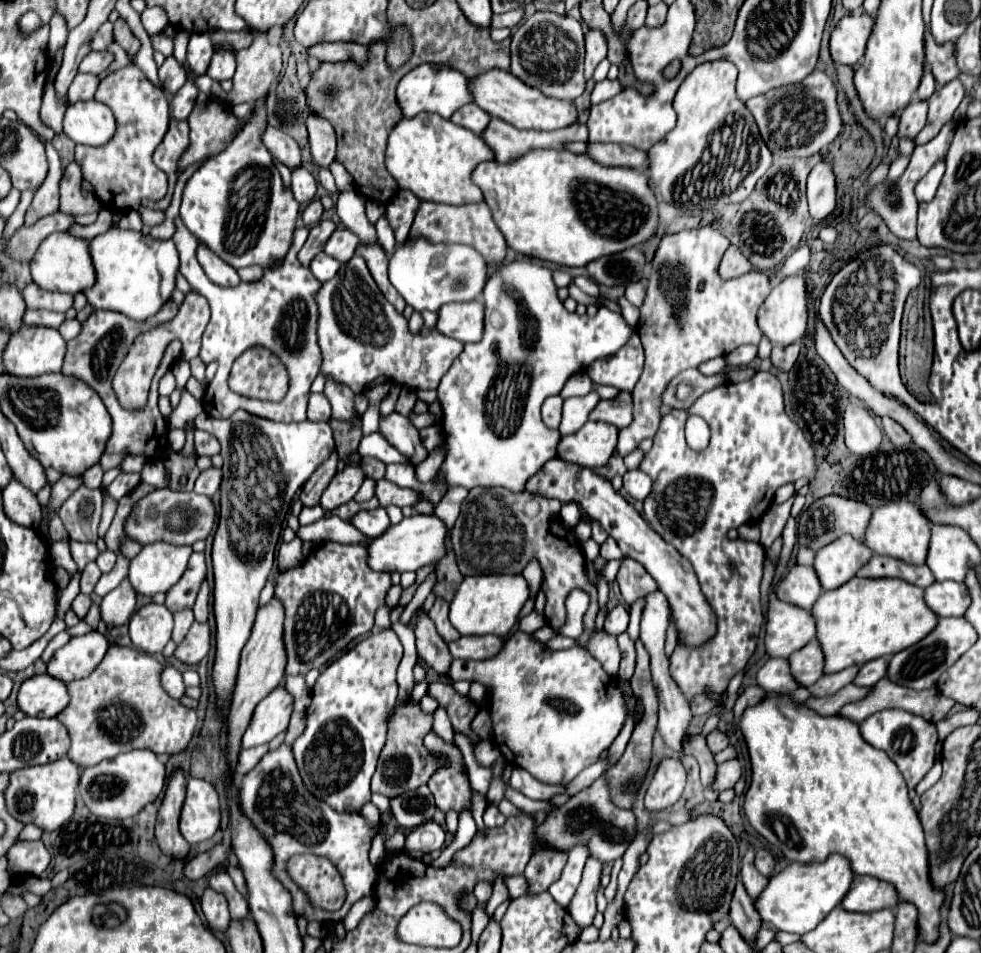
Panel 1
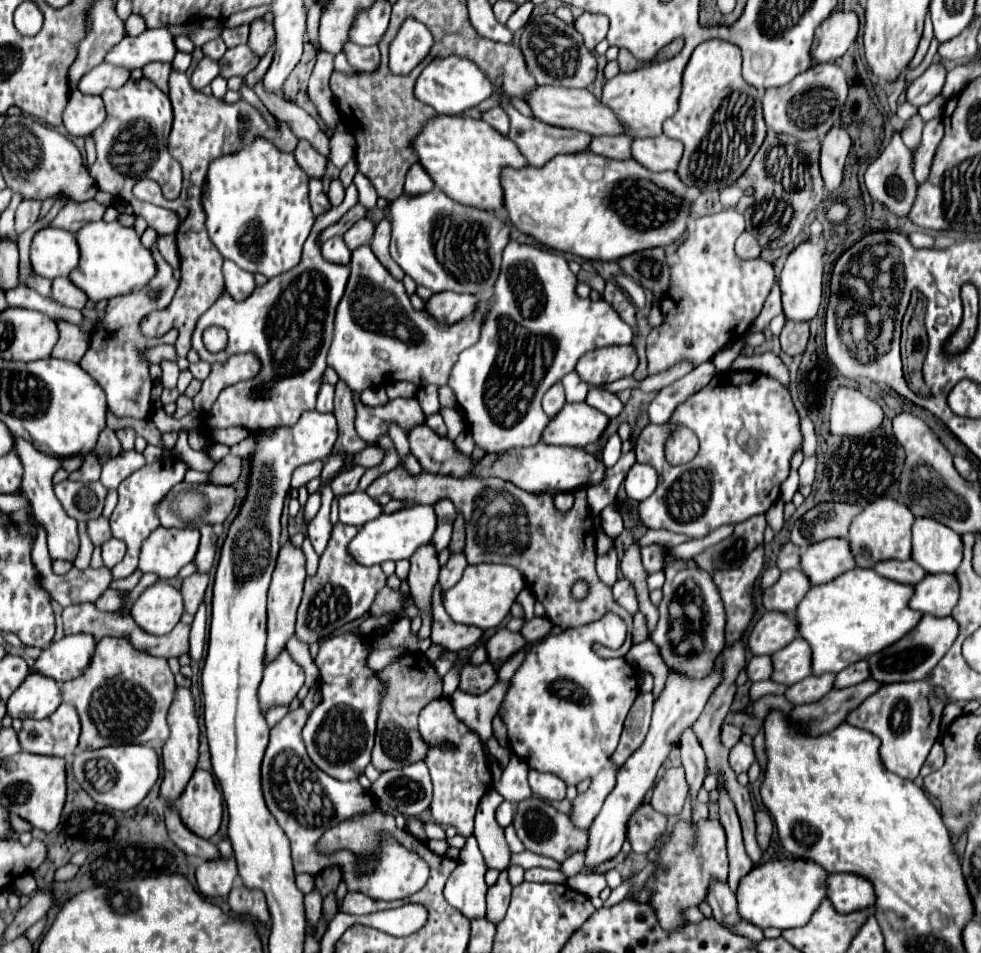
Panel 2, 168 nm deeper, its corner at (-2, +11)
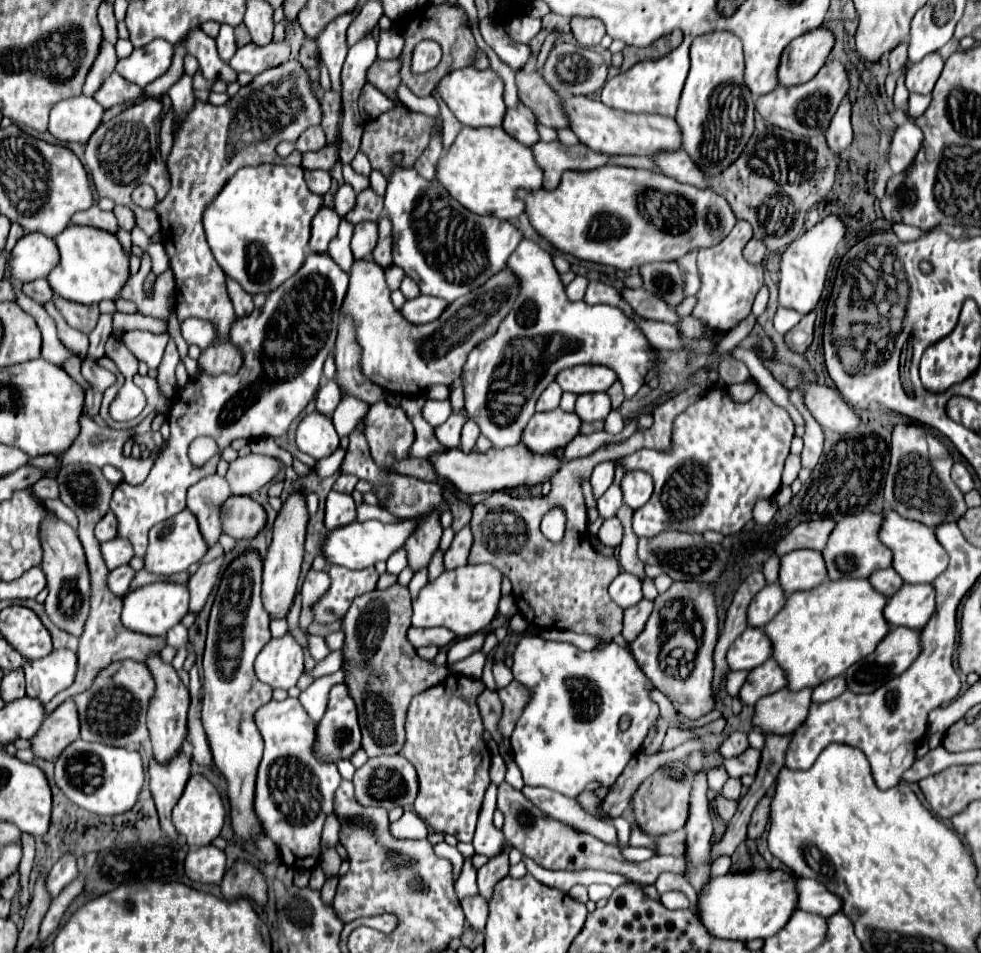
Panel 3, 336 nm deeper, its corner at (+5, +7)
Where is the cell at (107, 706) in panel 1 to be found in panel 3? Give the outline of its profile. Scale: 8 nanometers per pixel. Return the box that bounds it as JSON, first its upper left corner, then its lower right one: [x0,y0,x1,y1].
[74,659,154,749]

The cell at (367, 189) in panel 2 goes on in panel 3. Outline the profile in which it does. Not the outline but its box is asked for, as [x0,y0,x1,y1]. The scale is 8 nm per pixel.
[352,151,372,175]

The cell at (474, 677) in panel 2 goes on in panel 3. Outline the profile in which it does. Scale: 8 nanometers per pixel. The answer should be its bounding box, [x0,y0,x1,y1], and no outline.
[478,689,512,761]

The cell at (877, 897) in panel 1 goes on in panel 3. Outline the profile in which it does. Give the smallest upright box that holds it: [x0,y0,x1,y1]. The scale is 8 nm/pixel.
[796,879,840,917]

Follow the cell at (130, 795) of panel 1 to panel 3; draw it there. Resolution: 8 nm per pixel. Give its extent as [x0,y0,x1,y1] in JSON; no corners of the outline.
[54,739,144,815]

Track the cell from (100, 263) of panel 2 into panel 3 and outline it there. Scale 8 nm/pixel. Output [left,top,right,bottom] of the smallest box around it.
[48,225,130,303]

